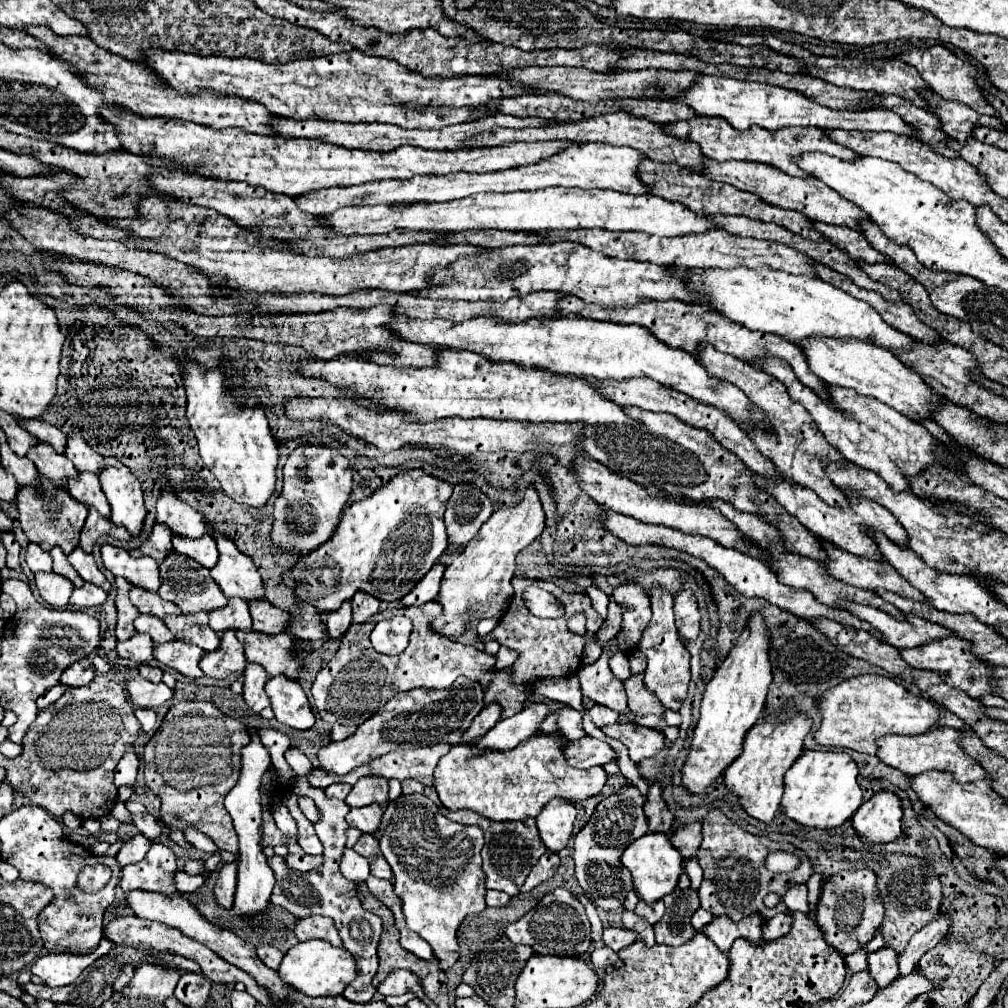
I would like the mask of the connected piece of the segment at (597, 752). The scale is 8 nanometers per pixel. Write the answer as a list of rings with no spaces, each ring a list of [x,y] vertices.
[[[582,738],[578,742],[570,742],[566,746],[566,758],[572,766],[578,768],[592,768],[592,766],[604,766],[608,762],[616,762],[616,752],[610,744],[596,740],[596,738]]]

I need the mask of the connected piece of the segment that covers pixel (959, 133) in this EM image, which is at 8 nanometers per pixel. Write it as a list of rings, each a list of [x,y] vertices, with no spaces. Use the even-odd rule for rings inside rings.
[[[924,90],[922,96],[926,98],[930,110],[938,114],[938,118],[942,122],[942,130],[950,138],[958,140],[962,146],[964,146],[966,138],[972,138],[974,130],[980,126],[1000,130],[998,118],[982,116],[982,114],[970,110],[970,106],[966,106],[962,102],[946,102],[944,98],[938,98],[938,94],[934,94],[932,90]]]

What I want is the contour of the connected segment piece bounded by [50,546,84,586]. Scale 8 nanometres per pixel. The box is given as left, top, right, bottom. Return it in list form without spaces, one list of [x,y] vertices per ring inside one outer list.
[[[54,546],[54,550],[50,550],[50,554],[52,554],[52,558],[54,558],[54,572],[56,572],[56,574],[72,580],[74,586],[84,584],[84,580],[78,576],[78,572],[76,572],[74,566],[66,560],[66,554],[62,554],[62,550],[60,550],[58,546]]]

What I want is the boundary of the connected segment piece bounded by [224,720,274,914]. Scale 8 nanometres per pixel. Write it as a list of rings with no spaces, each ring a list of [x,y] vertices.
[[[242,720],[242,724],[246,726],[246,730],[248,730],[248,734],[250,734],[250,744],[246,744],[246,746],[242,748],[242,754],[240,754],[240,762],[242,762],[242,764],[240,764],[238,782],[236,782],[234,788],[226,794],[226,804],[224,804],[224,806],[226,806],[228,814],[232,816],[234,828],[236,828],[238,838],[240,838],[240,842],[238,842],[238,846],[240,846],[240,866],[238,866],[238,886],[236,886],[236,896],[234,896],[234,910],[236,910],[238,914],[256,914],[258,910],[264,910],[264,908],[268,906],[268,900],[270,900],[270,894],[272,894],[272,888],[274,888],[274,874],[272,874],[272,870],[270,870],[270,866],[268,866],[268,858],[264,856],[264,846],[262,846],[262,792],[260,792],[260,788],[262,788],[262,778],[264,778],[266,770],[270,770],[272,760],[270,760],[268,748],[260,742],[258,730],[256,730],[254,726],[250,726],[250,724],[246,724],[244,720]]]

